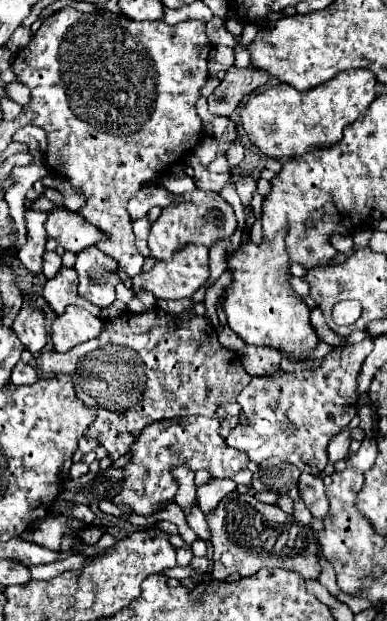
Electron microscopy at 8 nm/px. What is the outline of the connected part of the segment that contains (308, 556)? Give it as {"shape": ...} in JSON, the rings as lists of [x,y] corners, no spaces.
{"shape":[[[231,491],[221,499],[217,509],[213,509],[207,515],[209,531],[211,531],[211,545],[213,545],[213,569],[211,575],[217,581],[227,579],[231,573],[239,573],[241,577],[255,575],[261,567],[281,567],[287,571],[299,573],[303,579],[319,579],[321,575],[321,565],[319,565],[319,543],[317,535],[309,529],[297,523],[297,519],[285,511],[281,511],[277,505],[267,505],[261,503],[253,497],[253,493],[237,493]]]}

